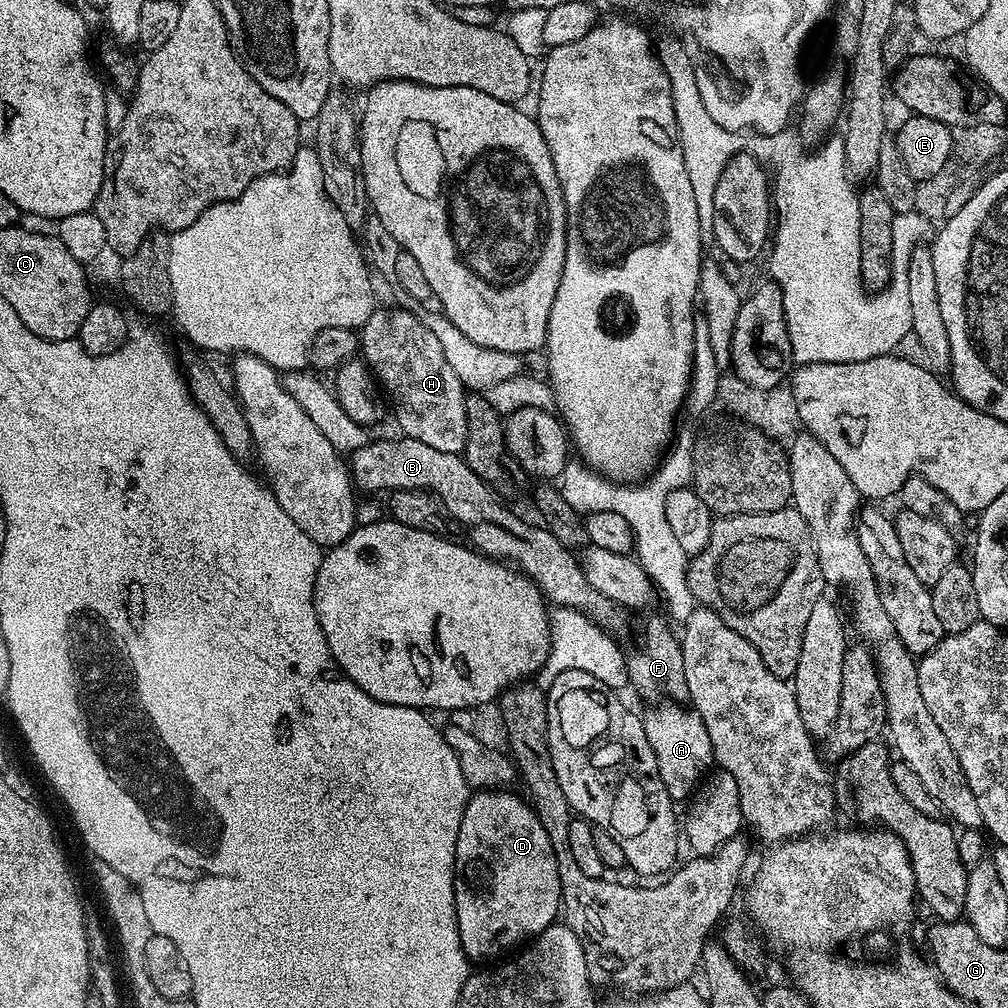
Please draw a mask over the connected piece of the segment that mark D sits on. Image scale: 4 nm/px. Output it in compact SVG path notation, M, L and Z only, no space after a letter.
M512 790L473 791L462 814L462 826L458 826L454 902L462 950L472 962L488 960L491 956L503 957L507 948L515 949L557 923L562 912L554 846L550 846L550 838L542 830L535 808L521 796L515 796Z

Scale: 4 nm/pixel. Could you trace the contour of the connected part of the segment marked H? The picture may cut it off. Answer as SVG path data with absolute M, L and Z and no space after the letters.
M375 307L370 318L364 320L359 331L361 355L369 367L369 371L376 377L379 385L390 394L389 403L394 406L394 414L400 426L400 432L432 446L434 450L443 453L463 453L466 442L465 398L467 396L464 384L450 367L450 362L439 345L438 338L428 328L421 318L416 318L410 311L400 308Z

